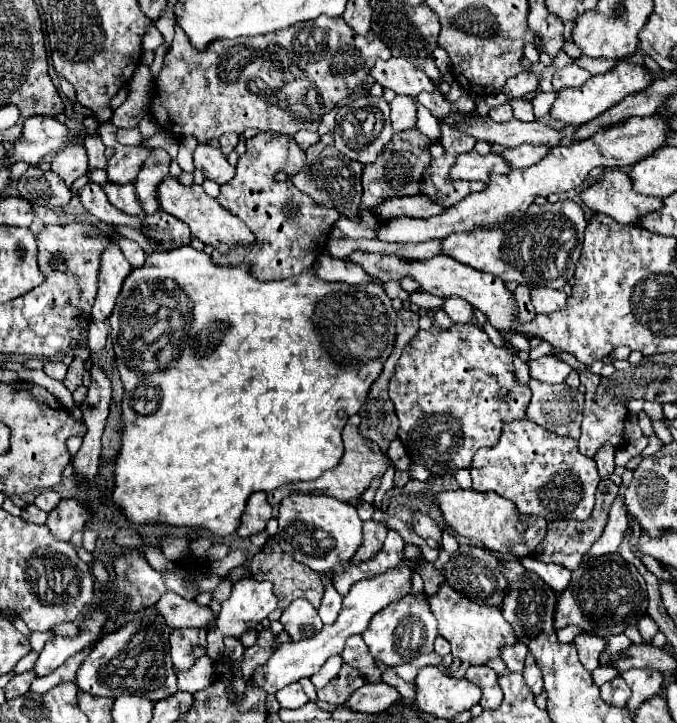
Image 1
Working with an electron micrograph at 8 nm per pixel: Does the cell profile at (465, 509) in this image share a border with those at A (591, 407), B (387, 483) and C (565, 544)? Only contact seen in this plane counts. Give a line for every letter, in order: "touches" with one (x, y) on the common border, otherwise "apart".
A: apart
B: apart
C: touches (537, 545)

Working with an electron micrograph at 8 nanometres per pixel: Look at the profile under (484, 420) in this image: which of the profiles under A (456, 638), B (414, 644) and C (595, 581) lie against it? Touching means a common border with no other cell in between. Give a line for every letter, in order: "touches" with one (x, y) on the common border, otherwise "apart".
A: apart
B: apart
C: apart

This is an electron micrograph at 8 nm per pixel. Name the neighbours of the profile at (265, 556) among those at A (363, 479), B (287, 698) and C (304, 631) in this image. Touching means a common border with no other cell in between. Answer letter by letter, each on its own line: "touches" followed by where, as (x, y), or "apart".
A: apart
B: apart
C: touches (304, 599)

